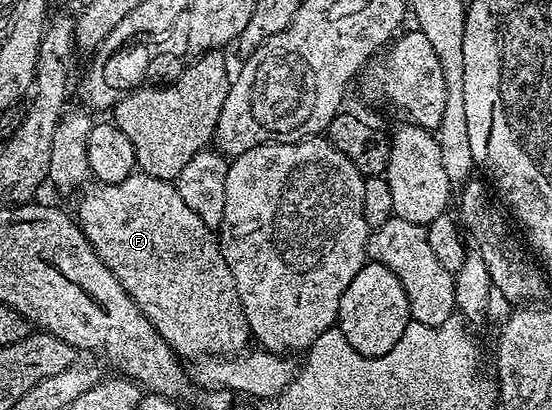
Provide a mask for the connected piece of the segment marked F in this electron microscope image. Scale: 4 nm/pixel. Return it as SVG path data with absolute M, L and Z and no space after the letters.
M136 171L121 183L92 184L82 190L79 199L77 220L79 226L83 228L83 234L87 236L89 243L99 253L99 258L105 263L105 267L109 267L109 271L113 271L113 275L117 275L117 283L121 283L121 287L125 287L125 291L133 299L133 303L137 303L137 307L141 307L141 311L153 323L153 327L159 332L161 339L165 339L165 343L169 343L173 352L184 358L198 359L200 357L230 357L244 352L248 348L249 342L252 340L251 328L245 319L245 307L241 307L241 295L237 295L237 283L233 283L233 271L229 271L229 263L225 263L225 255L221 255L216 230L210 229L205 223L205 219L201 219L201 215L194 213L185 204L185 199L181 199L181 195L172 182L153 179L149 175Z

